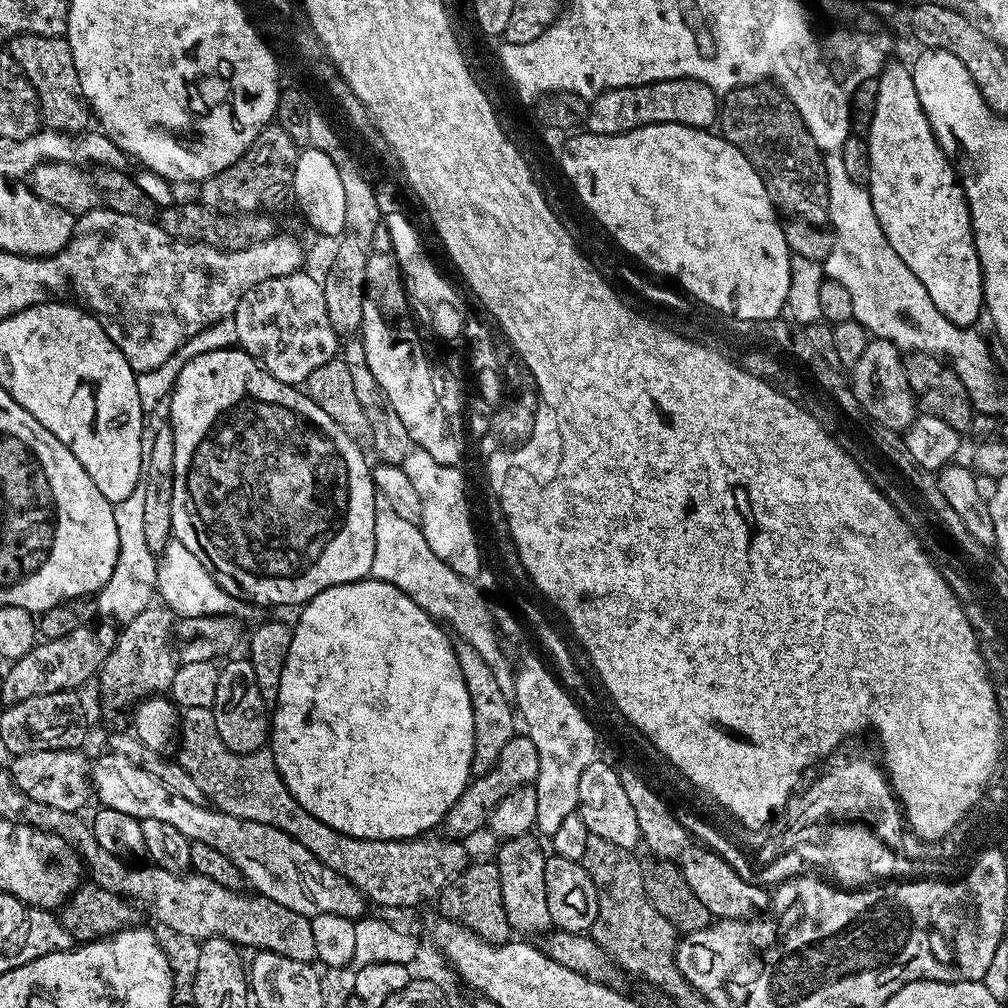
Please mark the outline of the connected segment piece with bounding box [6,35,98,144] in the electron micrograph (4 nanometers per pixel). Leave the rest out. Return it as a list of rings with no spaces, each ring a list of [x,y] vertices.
[[[14,36],[8,41],[6,51],[14,58],[22,74],[26,74],[30,86],[34,86],[40,103],[39,130],[66,137],[71,143],[83,140],[88,144],[93,139],[92,131],[95,133],[98,125],[95,119],[90,118],[88,101],[82,94],[74,54],[67,39],[59,36]]]

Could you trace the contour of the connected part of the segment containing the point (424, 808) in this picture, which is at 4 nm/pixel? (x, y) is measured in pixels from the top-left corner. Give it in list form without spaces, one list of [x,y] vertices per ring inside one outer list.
[[[371,582],[341,584],[339,588],[325,588],[315,596],[303,601],[304,609],[294,620],[290,650],[286,650],[286,662],[278,686],[276,699],[271,701],[268,714],[268,739],[266,755],[274,766],[278,782],[314,818],[326,822],[331,828],[349,832],[365,838],[388,838],[384,836],[408,836],[432,823],[447,807],[460,787],[470,775],[468,759],[472,749],[472,715],[470,698],[458,674],[458,666],[448,649],[448,643],[435,623],[427,620],[425,613],[417,605],[411,604],[392,588]]]

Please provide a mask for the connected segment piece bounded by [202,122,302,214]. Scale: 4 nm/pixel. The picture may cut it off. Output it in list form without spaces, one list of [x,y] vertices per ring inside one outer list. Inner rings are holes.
[[[275,122],[267,124],[260,131],[258,139],[248,147],[246,154],[242,158],[238,158],[238,162],[234,162],[234,166],[230,166],[230,170],[222,170],[222,174],[218,174],[213,180],[209,180],[207,184],[203,185],[203,203],[214,209],[215,212],[252,214],[248,212],[256,212],[259,208],[268,208],[271,204],[273,206],[279,205],[285,198],[291,197],[294,190],[298,158],[302,149],[302,144],[299,144],[292,136],[295,135],[289,129],[282,128]]]

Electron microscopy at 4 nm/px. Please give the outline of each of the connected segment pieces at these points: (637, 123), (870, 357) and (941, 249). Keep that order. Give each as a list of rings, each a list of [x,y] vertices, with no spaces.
[[[674,78],[629,88],[612,88],[591,97],[586,128],[599,136],[617,136],[651,124],[681,124],[687,128],[708,130],[717,123],[719,111],[718,93],[706,86],[706,82],[698,82],[694,78]]]
[[[869,339],[861,358],[850,369],[850,385],[858,405],[873,425],[889,428],[896,433],[903,433],[910,427],[918,415],[916,400],[912,397],[910,382],[906,378],[904,356],[901,349],[889,340]]]
[[[885,63],[878,77],[878,106],[874,106],[874,122],[870,122],[866,133],[870,150],[870,178],[866,185],[878,226],[886,234],[886,242],[894,246],[894,254],[910,266],[910,274],[926,286],[930,302],[950,318],[959,328],[973,327],[982,316],[984,307],[984,279],[980,269],[978,250],[972,237],[972,219],[968,200],[960,185],[960,177],[951,160],[945,156],[930,130],[930,122],[918,102],[918,90],[914,90],[911,67],[906,63]]]

